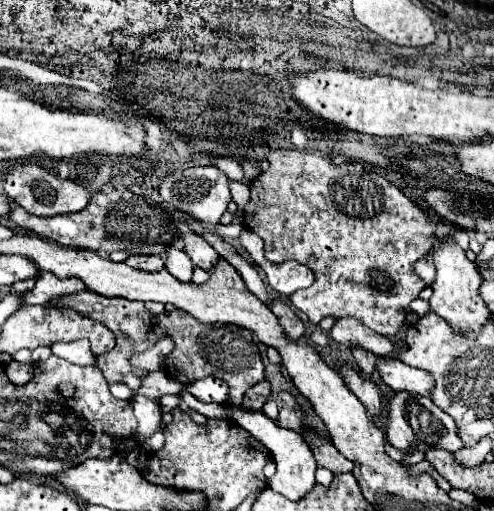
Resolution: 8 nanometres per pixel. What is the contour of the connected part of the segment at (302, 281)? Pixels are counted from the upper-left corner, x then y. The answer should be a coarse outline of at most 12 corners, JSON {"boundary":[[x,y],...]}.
{"boundary":[[249,247],[267,283],[281,295],[307,289],[311,269],[287,261],[267,261],[263,247]]}

